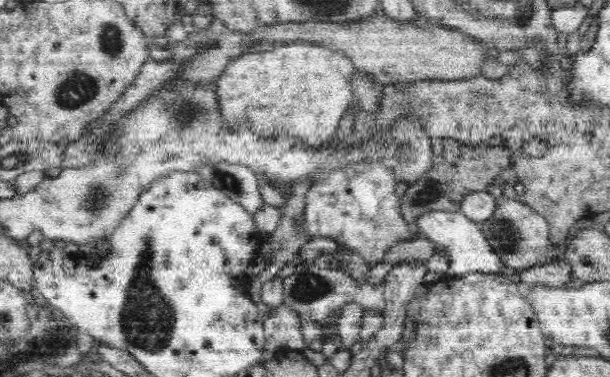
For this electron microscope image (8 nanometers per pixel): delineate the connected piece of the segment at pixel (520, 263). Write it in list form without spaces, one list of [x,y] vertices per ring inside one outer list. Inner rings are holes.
[[[503,195],[496,199],[493,215],[480,223],[481,231],[493,252],[500,256],[505,265],[518,271],[545,265],[545,255],[551,245],[547,220],[519,199],[513,200]]]

